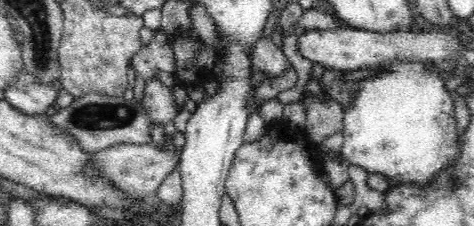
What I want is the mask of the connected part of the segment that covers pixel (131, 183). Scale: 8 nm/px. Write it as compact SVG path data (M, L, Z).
M120 143L94 153L83 169L86 176L102 176L120 192L137 200L157 193L168 175L178 167L180 158L181 154L172 151L171 148L161 149L152 143L143 145Z

